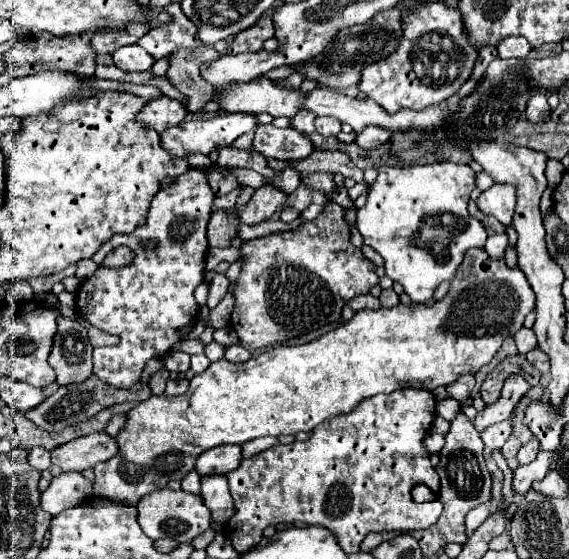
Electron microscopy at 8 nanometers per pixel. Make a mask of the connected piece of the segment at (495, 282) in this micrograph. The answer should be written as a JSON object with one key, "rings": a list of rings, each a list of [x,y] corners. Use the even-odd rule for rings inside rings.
{"rings":[[[485,249],[467,251],[449,293],[429,305],[403,305],[393,309],[363,309],[351,321],[321,335],[317,341],[293,347],[275,347],[245,363],[229,363],[225,359],[209,365],[207,371],[191,379],[187,393],[179,397],[151,397],[127,413],[127,423],[115,437],[119,453],[115,459],[95,467],[93,493],[117,503],[137,505],[143,495],[165,489],[171,479],[183,479],[195,467],[195,459],[219,445],[243,445],[267,435],[295,435],[313,431],[331,417],[351,413],[363,399],[391,393],[403,387],[419,387],[433,391],[441,385],[455,383],[461,375],[475,375],[487,365],[503,341],[523,327],[523,319],[535,307],[535,293],[519,267],[509,267],[503,259],[493,259]]]}

